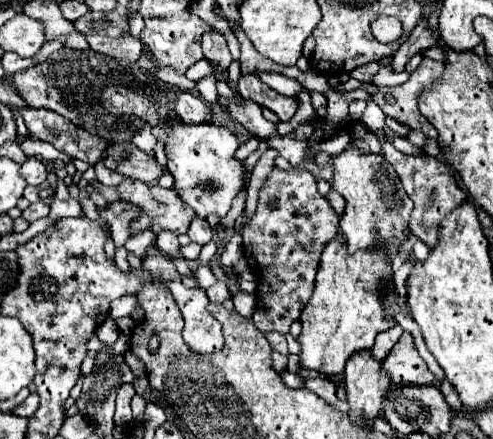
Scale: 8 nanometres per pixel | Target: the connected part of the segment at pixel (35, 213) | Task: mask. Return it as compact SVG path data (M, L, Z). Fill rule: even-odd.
M38 201L38 203L32 203L26 211L22 211L22 217L24 217L28 223L32 223L32 221L36 221L36 219L40 219L40 217L46 217L48 211L50 211L50 205L46 205L44 201Z

